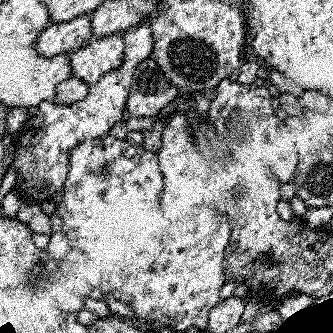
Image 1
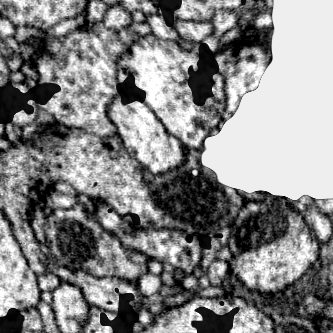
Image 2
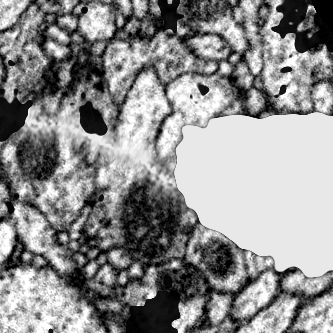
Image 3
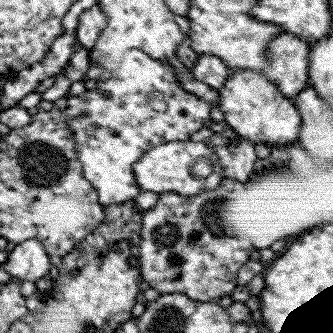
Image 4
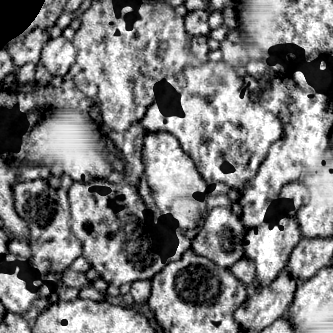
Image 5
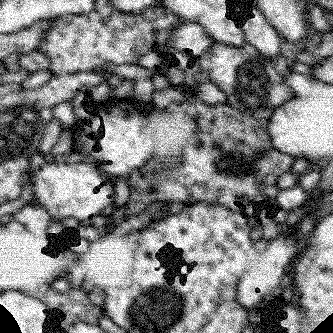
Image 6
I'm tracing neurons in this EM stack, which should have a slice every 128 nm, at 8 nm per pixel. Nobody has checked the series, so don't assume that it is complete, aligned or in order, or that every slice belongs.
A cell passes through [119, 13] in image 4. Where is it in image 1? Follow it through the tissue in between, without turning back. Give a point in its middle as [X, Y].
[41, 150]

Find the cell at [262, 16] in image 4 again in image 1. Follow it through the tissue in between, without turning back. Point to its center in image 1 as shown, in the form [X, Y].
[17, 24]

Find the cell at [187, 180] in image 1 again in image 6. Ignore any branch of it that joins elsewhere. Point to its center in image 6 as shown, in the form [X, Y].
[77, 189]

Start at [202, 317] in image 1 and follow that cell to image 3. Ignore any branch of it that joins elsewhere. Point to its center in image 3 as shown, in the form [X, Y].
[170, 55]

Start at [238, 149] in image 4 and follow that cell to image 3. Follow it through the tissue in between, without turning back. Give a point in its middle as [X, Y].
[215, 246]

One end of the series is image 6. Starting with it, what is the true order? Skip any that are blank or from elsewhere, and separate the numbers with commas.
6, 3, 2, 1, 5, 4

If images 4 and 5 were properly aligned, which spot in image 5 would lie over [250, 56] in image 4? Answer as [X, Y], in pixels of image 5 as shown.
[305, 234]

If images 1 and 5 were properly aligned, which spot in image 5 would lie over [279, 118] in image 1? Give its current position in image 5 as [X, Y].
[101, 263]

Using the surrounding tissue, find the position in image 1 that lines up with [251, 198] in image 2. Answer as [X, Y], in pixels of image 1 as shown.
[162, 81]

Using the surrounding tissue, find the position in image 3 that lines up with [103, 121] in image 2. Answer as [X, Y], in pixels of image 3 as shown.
[126, 91]

